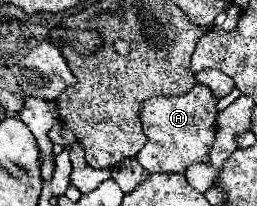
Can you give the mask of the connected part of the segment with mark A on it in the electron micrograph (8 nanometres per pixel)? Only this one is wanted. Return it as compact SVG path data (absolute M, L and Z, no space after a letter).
M196 85L190 93L180 97L154 97L148 99L140 109L140 119L144 133L148 137L146 145L136 155L138 163L148 173L180 173L184 175L192 163L208 163L210 149L214 145L214 123L218 115L218 99L212 95L210 87Z

